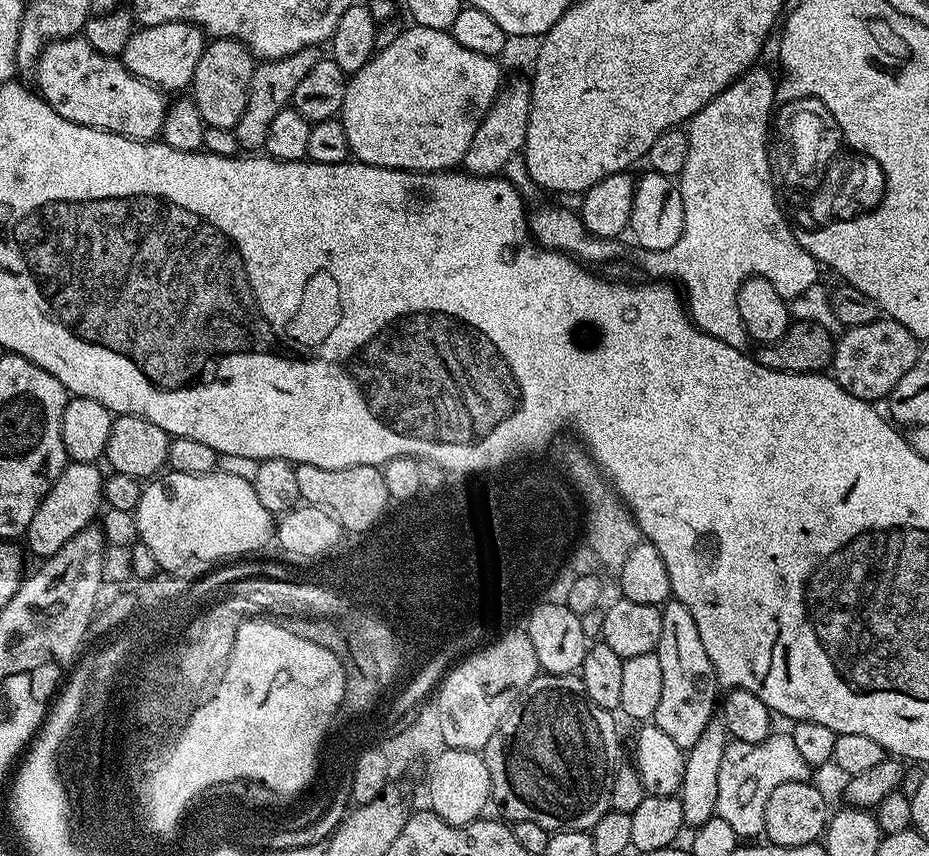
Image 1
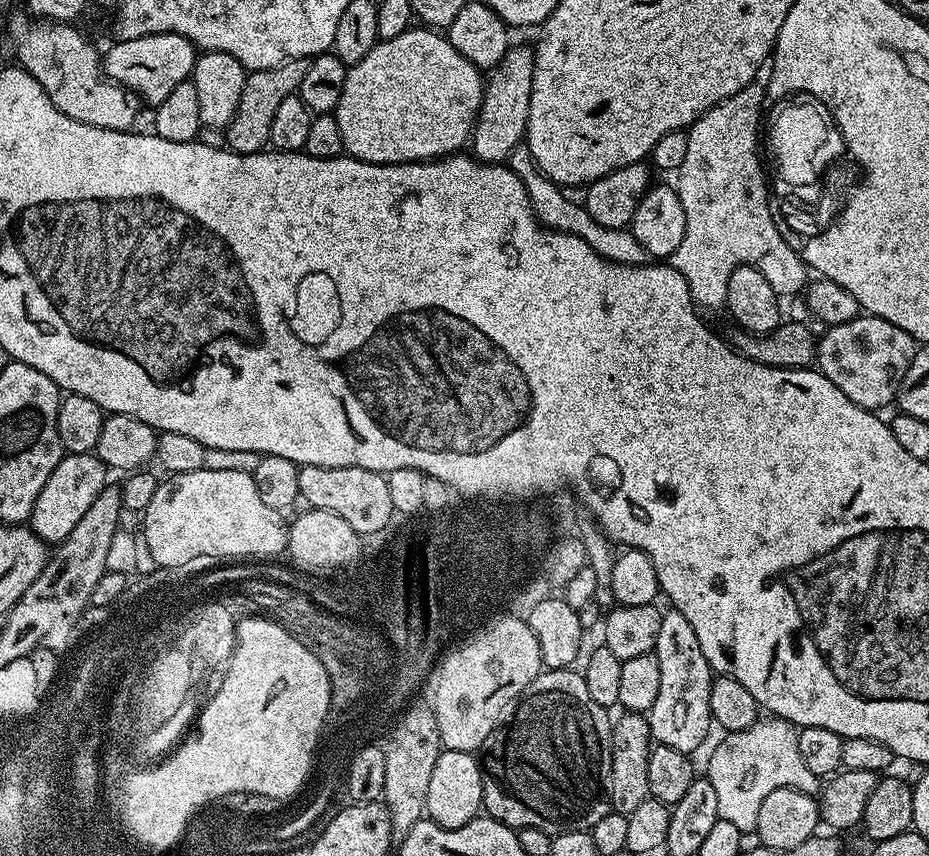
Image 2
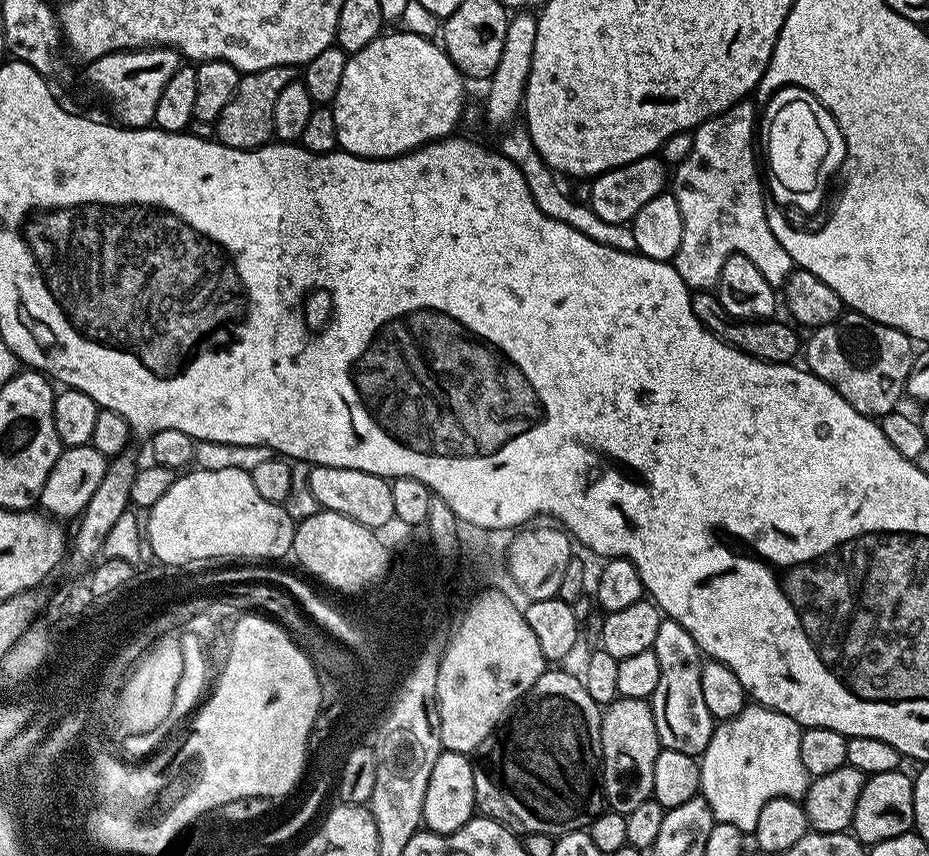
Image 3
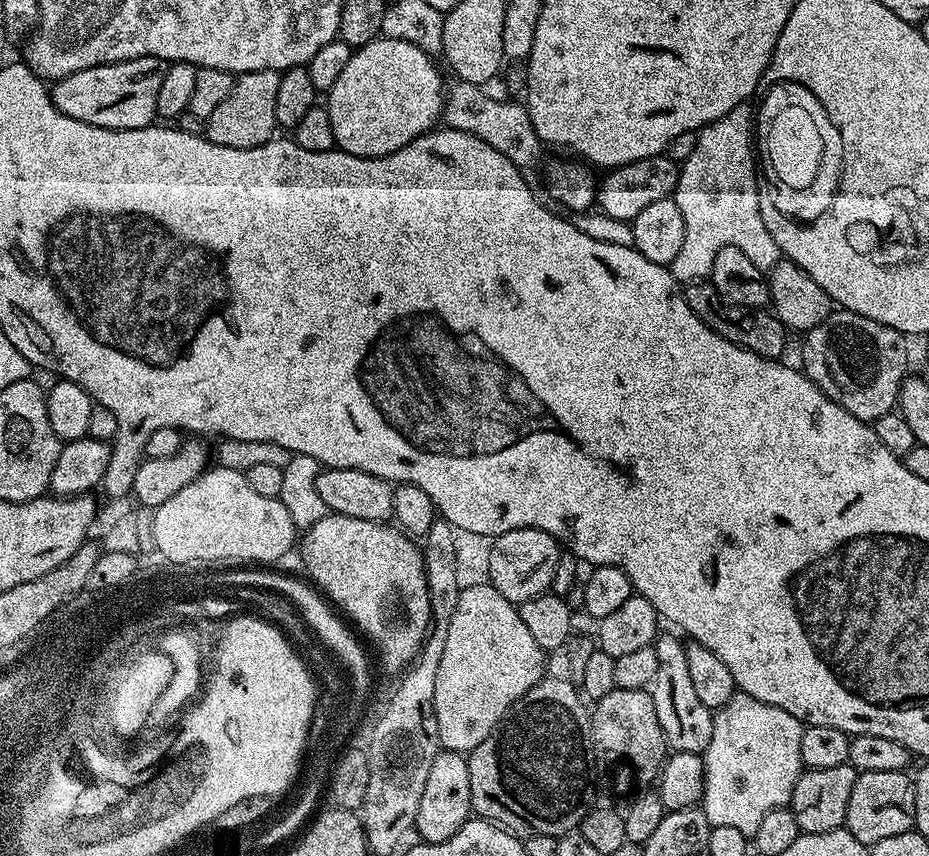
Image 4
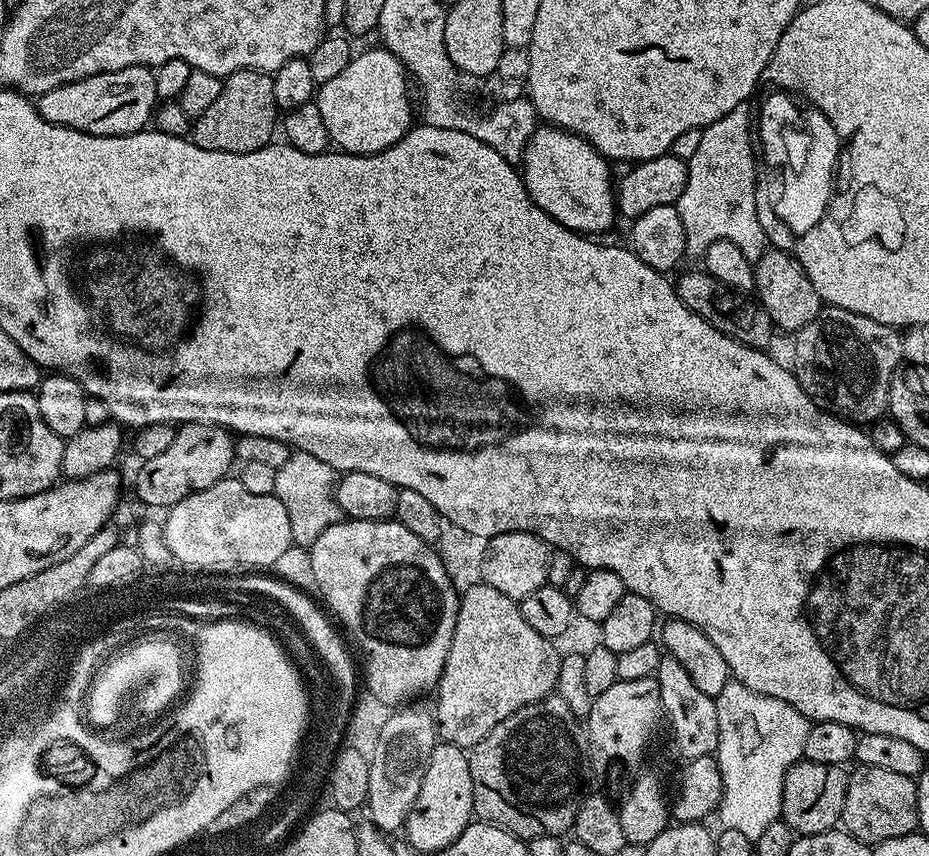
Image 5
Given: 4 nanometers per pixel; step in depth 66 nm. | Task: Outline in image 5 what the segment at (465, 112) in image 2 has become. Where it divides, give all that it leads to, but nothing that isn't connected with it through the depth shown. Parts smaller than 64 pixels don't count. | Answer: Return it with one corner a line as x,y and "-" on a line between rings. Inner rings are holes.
383,46
357,51
342,74
319,85
314,103
322,114
329,141
339,151
372,156
394,146
413,127
412,100
408,97
406,65

